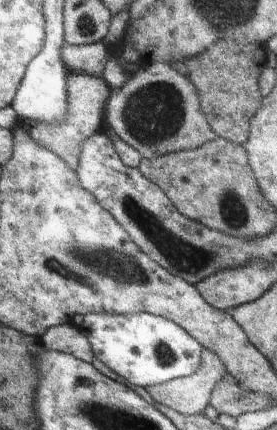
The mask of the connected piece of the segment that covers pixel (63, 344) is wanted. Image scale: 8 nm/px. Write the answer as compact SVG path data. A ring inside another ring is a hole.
M76 320L48 328L39 340L42 347L47 350L62 352L76 359L85 361L93 365L106 377L127 385L134 393L142 396L144 401L152 401L152 397L146 391L146 388L132 385L128 380L120 377L115 371L112 371L107 365L104 365L94 357L93 349L90 347L90 343L88 343L86 336L82 335L82 332L78 329Z

